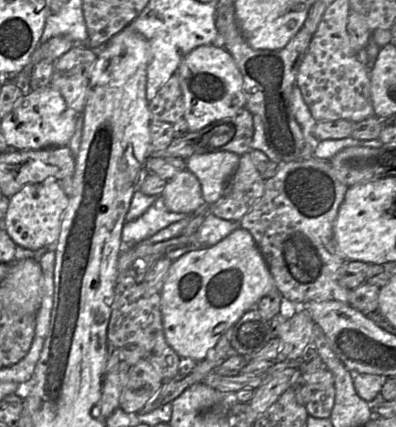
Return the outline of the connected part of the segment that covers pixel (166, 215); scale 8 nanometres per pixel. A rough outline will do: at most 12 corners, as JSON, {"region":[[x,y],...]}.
{"region":[[158,196],[125,222],[122,245],[136,245],[191,215],[170,211]]}

